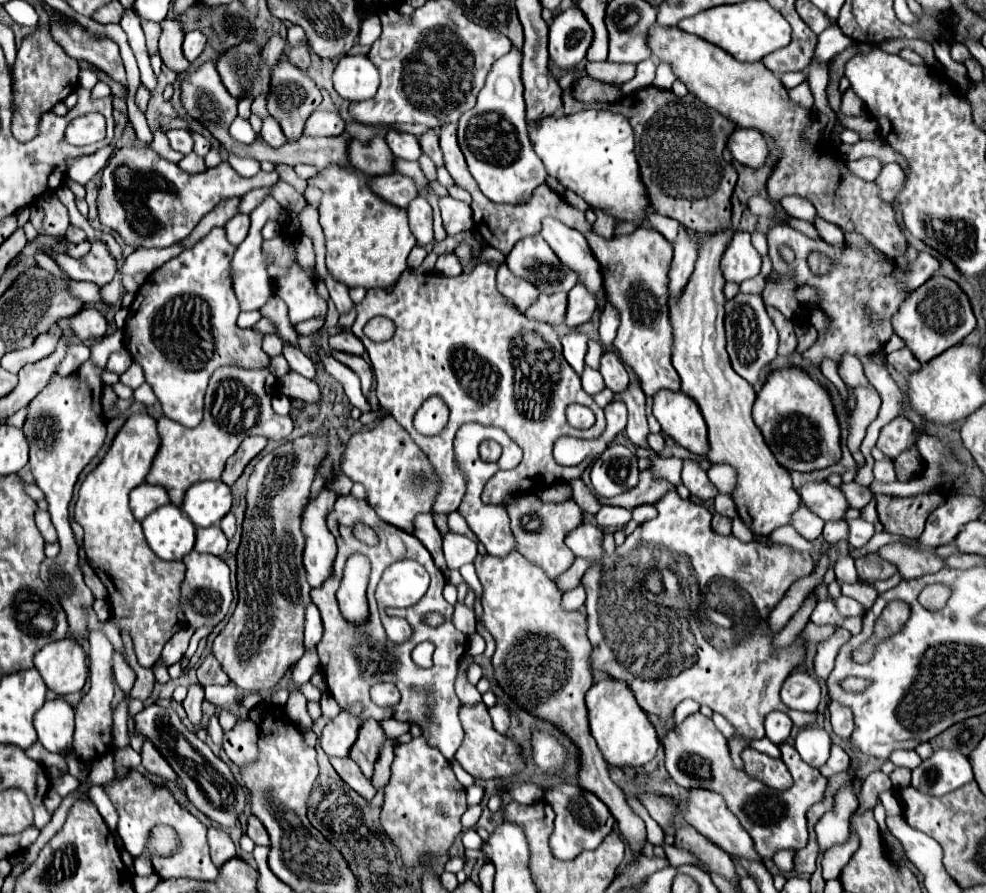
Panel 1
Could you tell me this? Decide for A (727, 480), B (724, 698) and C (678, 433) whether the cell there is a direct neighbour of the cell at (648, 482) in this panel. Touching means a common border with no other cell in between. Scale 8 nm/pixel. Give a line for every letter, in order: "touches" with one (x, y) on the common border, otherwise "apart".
A: apart
B: touches (663, 494)
C: apart

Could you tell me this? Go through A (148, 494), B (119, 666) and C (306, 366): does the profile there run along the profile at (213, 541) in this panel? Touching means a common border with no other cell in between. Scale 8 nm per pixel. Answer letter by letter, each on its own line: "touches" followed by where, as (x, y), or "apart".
A: apart
B: apart
C: apart

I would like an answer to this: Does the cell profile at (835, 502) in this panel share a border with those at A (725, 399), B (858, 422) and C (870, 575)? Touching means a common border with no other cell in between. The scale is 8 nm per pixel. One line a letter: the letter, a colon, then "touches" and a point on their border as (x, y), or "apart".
A: touches (798, 495)
B: apart
C: apart

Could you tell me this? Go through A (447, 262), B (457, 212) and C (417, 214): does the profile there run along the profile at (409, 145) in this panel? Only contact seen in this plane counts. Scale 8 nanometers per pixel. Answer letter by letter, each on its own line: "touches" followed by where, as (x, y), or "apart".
A: apart
B: apart
C: apart

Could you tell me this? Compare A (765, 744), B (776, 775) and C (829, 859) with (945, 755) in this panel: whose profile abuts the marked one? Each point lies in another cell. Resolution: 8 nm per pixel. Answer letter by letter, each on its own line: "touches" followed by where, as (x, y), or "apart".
A: apart
B: apart
C: apart

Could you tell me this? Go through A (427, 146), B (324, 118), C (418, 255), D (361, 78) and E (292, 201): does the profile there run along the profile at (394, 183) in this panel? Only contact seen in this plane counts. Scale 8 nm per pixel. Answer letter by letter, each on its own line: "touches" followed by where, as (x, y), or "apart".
A: apart
B: apart
C: apart
D: apart
E: apart

